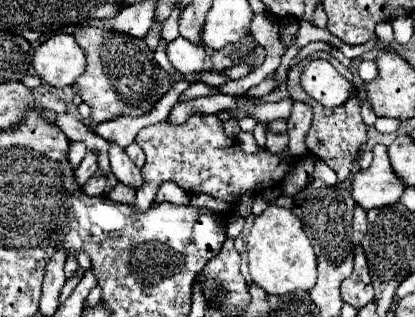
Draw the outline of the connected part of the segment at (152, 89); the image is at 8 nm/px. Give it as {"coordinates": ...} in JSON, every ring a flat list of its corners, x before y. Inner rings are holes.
{"coordinates":[[93,26,77,30,73,36,87,58,87,68,75,80,73,90,91,106,95,122,105,122,121,114,143,114,171,88,169,74,157,64,153,50,143,38]]}

